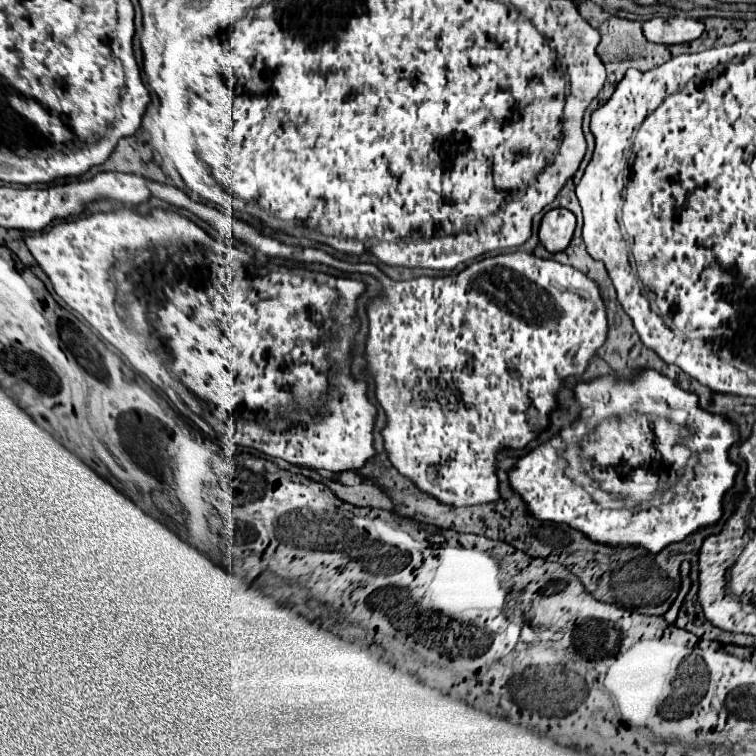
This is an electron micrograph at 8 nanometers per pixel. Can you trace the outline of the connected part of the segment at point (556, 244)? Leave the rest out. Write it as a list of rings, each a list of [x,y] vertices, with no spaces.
[[[551,209],[545,213],[543,221],[541,221],[541,229],[539,229],[539,239],[541,245],[549,251],[563,251],[571,237],[573,237],[573,229],[575,229],[575,215],[567,209]]]

